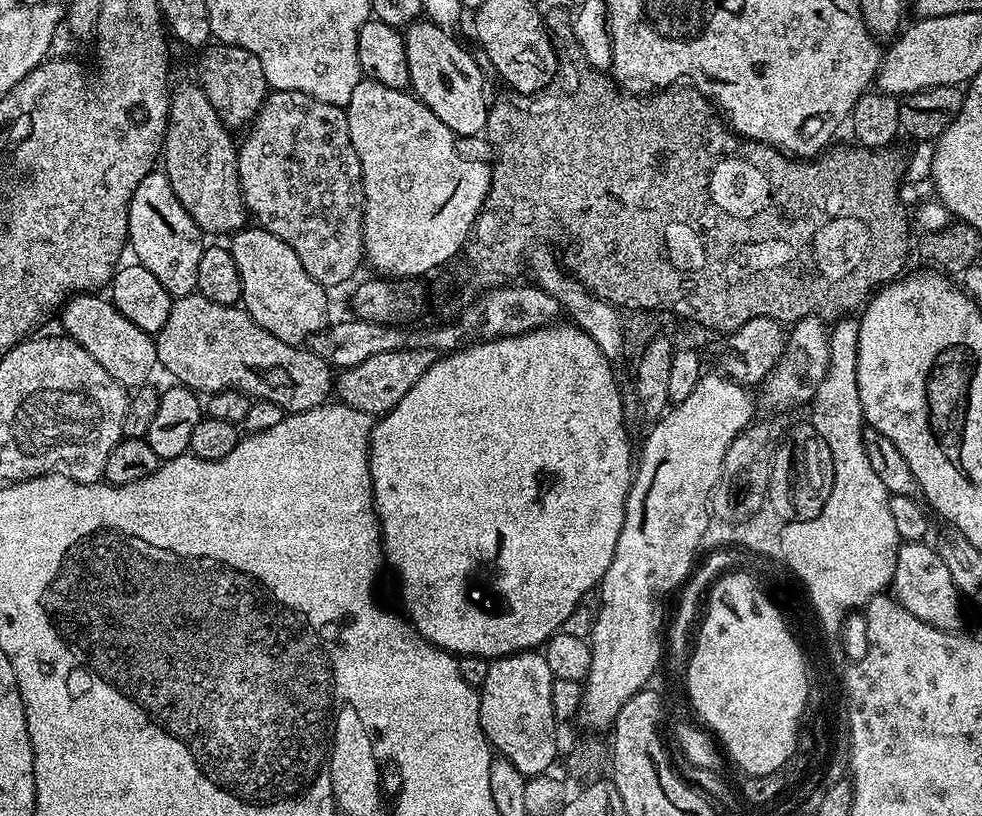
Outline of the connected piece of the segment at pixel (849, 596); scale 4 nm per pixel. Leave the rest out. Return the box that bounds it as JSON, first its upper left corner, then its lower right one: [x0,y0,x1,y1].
[783,317,902,626]

